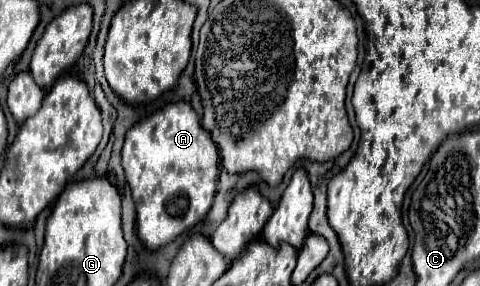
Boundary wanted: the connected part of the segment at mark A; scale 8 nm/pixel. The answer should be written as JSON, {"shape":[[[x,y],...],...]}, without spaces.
{"shape":[[[177,101],[165,105],[127,131],[123,145],[123,169],[137,207],[137,235],[149,251],[157,251],[159,247],[169,245],[183,231],[205,219],[217,193],[219,151],[211,135],[201,127],[195,109],[187,101]]]}

